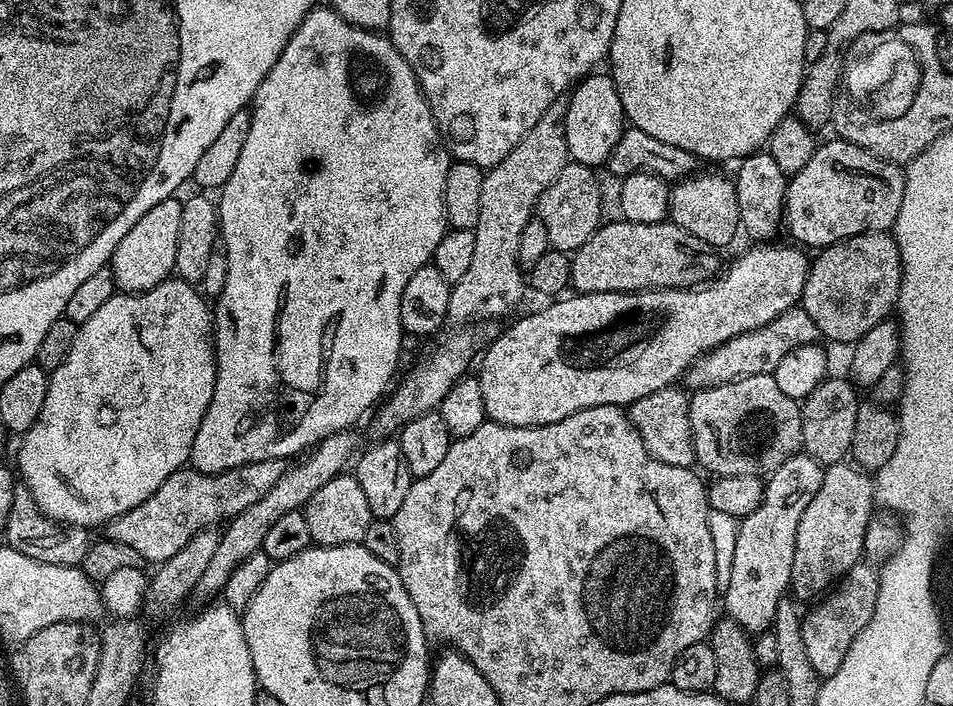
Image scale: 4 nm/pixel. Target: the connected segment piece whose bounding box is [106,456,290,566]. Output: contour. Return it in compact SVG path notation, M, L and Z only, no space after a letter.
M279 456L243 464L225 472L198 472L191 466L182 467L170 474L170 478L166 478L150 498L146 498L146 502L110 521L107 535L122 542L122 546L138 550L145 562L152 563L153 560L153 565L159 566L174 558L174 554L178 554L194 534L211 529L219 520L231 520L233 516L242 514L246 506L254 506L254 502L270 494L289 466L289 461Z

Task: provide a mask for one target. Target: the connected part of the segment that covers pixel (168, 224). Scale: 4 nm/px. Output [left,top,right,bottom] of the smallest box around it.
[110,198,182,294]

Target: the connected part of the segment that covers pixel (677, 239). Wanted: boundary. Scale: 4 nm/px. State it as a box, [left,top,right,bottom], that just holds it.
[571,218,721,292]

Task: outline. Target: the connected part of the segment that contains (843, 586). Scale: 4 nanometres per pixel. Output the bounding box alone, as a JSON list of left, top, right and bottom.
[802,562,880,678]

